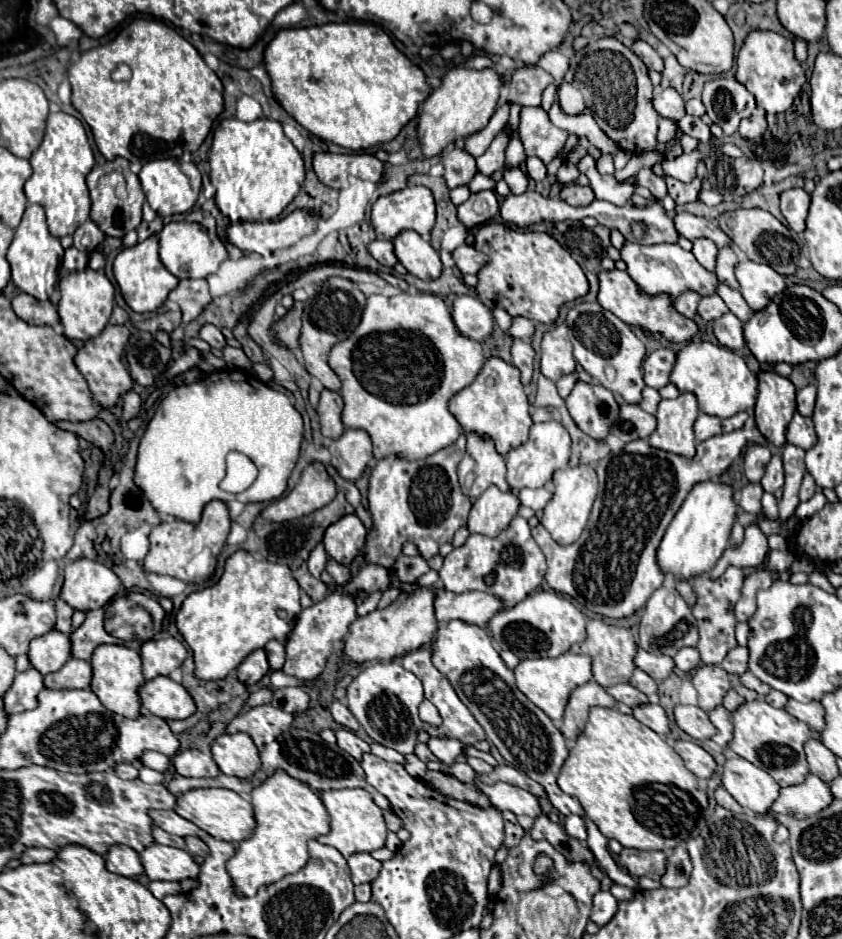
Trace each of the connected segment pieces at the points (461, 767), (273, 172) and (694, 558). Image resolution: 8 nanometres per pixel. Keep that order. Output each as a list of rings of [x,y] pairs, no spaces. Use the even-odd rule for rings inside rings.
[[[456,763],[456,765],[452,765],[448,771],[450,771],[450,775],[454,775],[454,777],[458,777],[460,781],[466,781],[466,783],[472,783],[474,777],[476,777],[476,771],[470,769],[470,765],[466,765],[466,763]]]
[[[266,117],[250,123],[224,119],[214,129],[208,163],[210,181],[216,187],[214,201],[232,223],[276,219],[304,183],[302,155],[282,133],[282,125]]]
[[[702,481],[698,483],[674,515],[660,547],[658,563],[664,573],[674,573],[678,579],[692,581],[694,577],[710,571],[728,547],[730,531],[738,515],[738,505],[734,501],[734,491],[722,481]]]

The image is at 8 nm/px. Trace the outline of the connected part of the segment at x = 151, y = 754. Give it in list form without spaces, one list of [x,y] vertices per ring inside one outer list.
[[[144,751],[144,755],[140,757],[144,767],[150,767],[154,771],[166,771],[170,765],[170,757],[158,753],[158,751]]]

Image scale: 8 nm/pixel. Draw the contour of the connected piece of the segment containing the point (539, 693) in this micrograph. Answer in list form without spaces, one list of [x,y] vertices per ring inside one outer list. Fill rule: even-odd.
[[[562,653],[556,659],[524,659],[514,669],[516,685],[518,689],[536,705],[540,707],[552,721],[562,721],[566,701],[570,693],[592,679],[590,669],[590,657],[588,655],[576,655],[576,653]]]

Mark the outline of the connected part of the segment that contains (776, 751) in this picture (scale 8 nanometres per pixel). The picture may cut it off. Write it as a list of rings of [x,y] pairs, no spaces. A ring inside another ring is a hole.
[[[764,699],[742,703],[732,713],[732,725],[734,725],[734,737],[728,743],[728,749],[732,749],[752,765],[770,773],[780,787],[802,783],[804,777],[810,773],[804,755],[804,743],[810,737],[818,739],[818,733],[814,733],[806,723],[788,715],[784,709],[776,709],[768,705]]]

